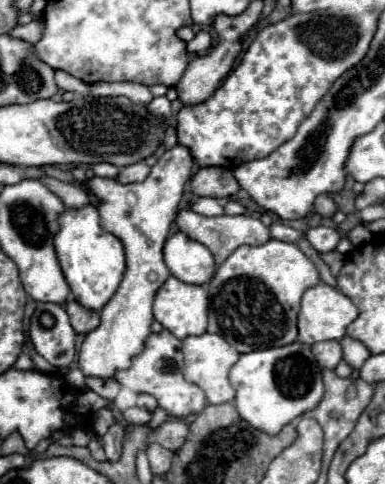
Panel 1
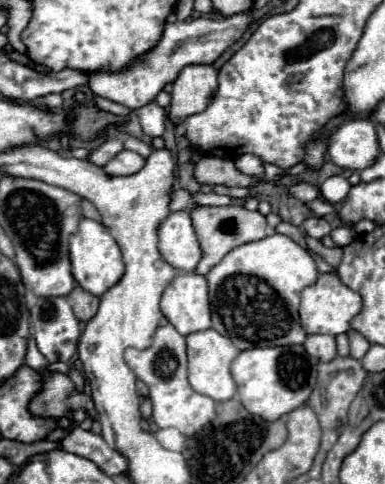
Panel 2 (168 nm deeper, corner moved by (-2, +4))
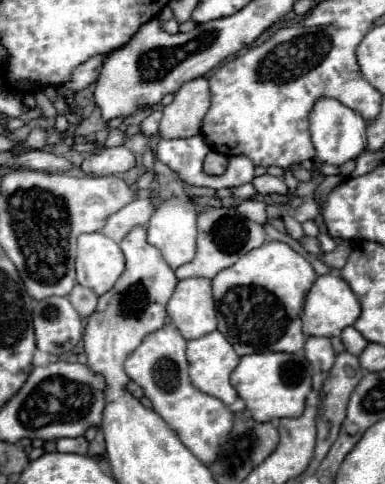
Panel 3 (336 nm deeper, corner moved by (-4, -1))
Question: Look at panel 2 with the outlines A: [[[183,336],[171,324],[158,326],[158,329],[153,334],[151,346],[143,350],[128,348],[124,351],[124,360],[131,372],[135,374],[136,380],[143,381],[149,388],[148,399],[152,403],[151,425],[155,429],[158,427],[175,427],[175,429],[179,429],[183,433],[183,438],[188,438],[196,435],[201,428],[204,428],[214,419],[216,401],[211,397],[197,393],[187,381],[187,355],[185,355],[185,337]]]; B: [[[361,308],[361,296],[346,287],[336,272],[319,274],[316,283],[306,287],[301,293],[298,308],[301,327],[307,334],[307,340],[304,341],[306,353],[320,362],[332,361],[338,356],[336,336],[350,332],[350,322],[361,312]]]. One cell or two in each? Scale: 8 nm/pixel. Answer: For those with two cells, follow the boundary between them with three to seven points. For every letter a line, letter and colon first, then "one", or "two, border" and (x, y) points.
A: one
B: two, border (307, 335), (326, 333), (335, 336)

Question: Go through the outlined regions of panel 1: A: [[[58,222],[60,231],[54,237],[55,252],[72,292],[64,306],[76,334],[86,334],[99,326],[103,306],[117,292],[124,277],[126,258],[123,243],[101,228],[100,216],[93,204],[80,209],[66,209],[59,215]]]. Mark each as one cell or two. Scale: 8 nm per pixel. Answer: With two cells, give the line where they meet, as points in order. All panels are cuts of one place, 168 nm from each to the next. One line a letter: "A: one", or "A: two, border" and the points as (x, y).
A: two, border (71, 297), (75, 298), (83, 306), (99, 312)

